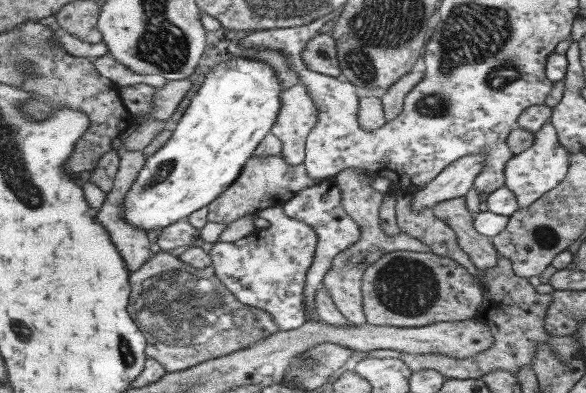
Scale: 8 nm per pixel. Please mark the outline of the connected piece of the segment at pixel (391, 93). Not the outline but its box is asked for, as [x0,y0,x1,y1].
[379,72,424,121]

